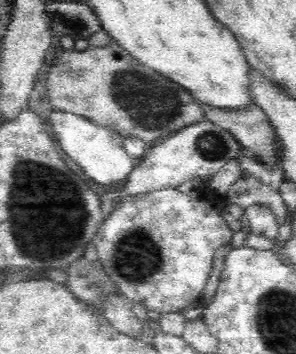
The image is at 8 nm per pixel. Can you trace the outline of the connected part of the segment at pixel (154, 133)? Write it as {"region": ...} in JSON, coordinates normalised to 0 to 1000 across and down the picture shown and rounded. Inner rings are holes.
{"region":[[[389,119],[351,133],[304,127],[274,147],[216,141],[203,153],[193,181],[169,192],[159,251],[176,305],[284,325],[314,347],[378,359],[416,387],[480,387],[503,410],[642,347],[676,345],[693,333],[689,305],[666,294],[635,260],[601,246],[595,234],[554,223],[541,206],[527,206],[527,198],[473,181],[459,164],[449,164]]]}

